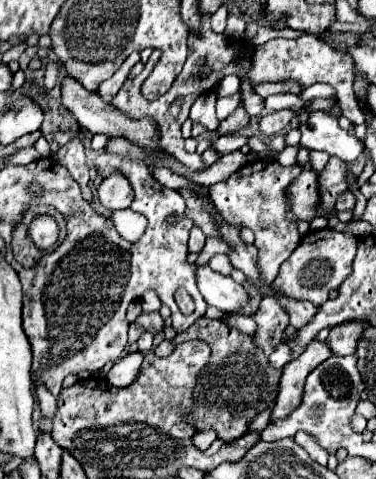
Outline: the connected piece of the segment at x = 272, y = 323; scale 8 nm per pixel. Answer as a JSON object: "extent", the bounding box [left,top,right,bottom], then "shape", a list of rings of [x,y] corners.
{"extent":[252,296,288,356],"shape":[[[266,296],[260,302],[260,308],[254,314],[254,320],[256,320],[258,328],[252,336],[252,340],[260,350],[264,350],[266,356],[270,356],[270,352],[274,350],[274,344],[278,344],[278,340],[282,340],[282,334],[288,326],[288,314],[282,310],[282,306],[278,304],[278,300],[274,296]]]}

